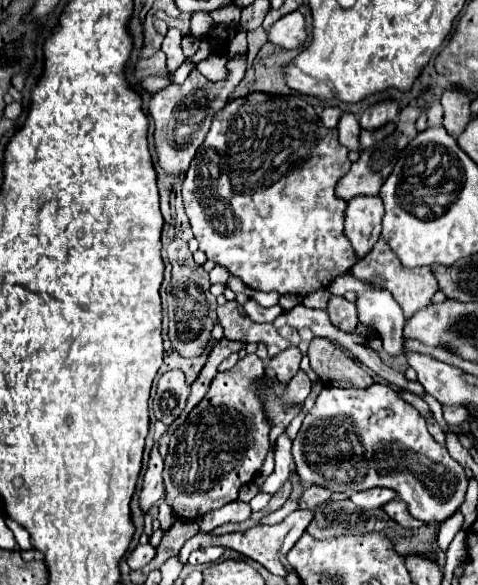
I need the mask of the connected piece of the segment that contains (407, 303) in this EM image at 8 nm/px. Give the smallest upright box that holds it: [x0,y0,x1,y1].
[349,239,439,319]

